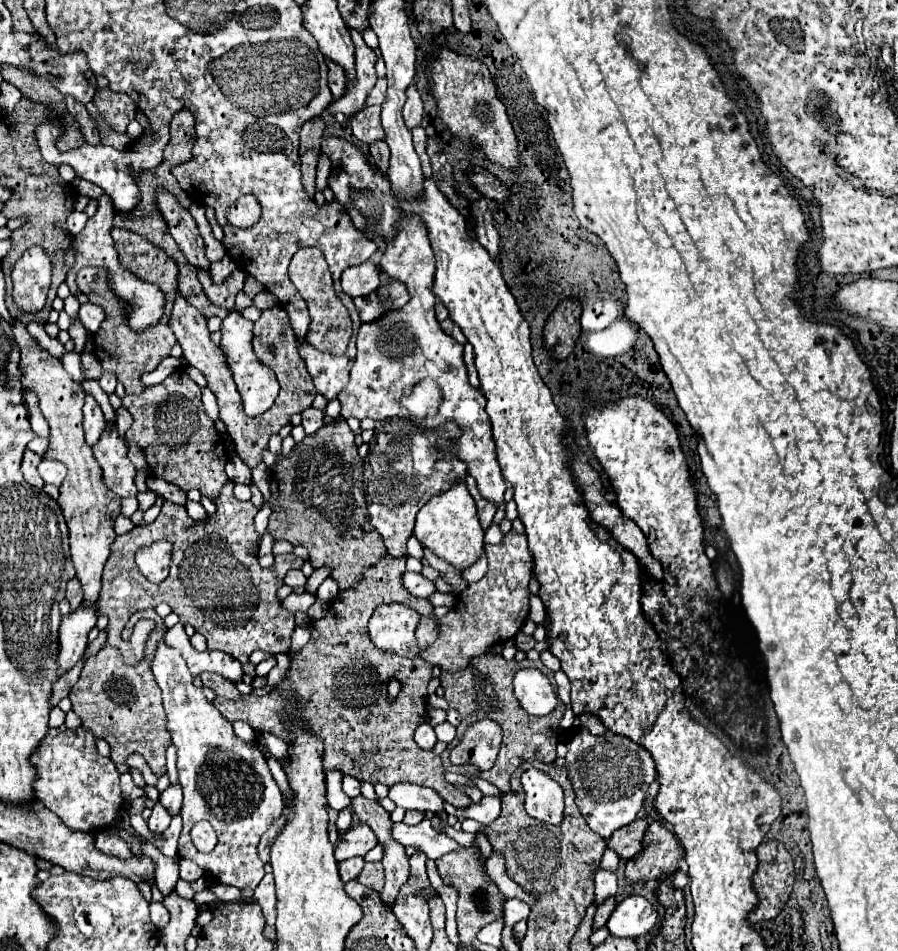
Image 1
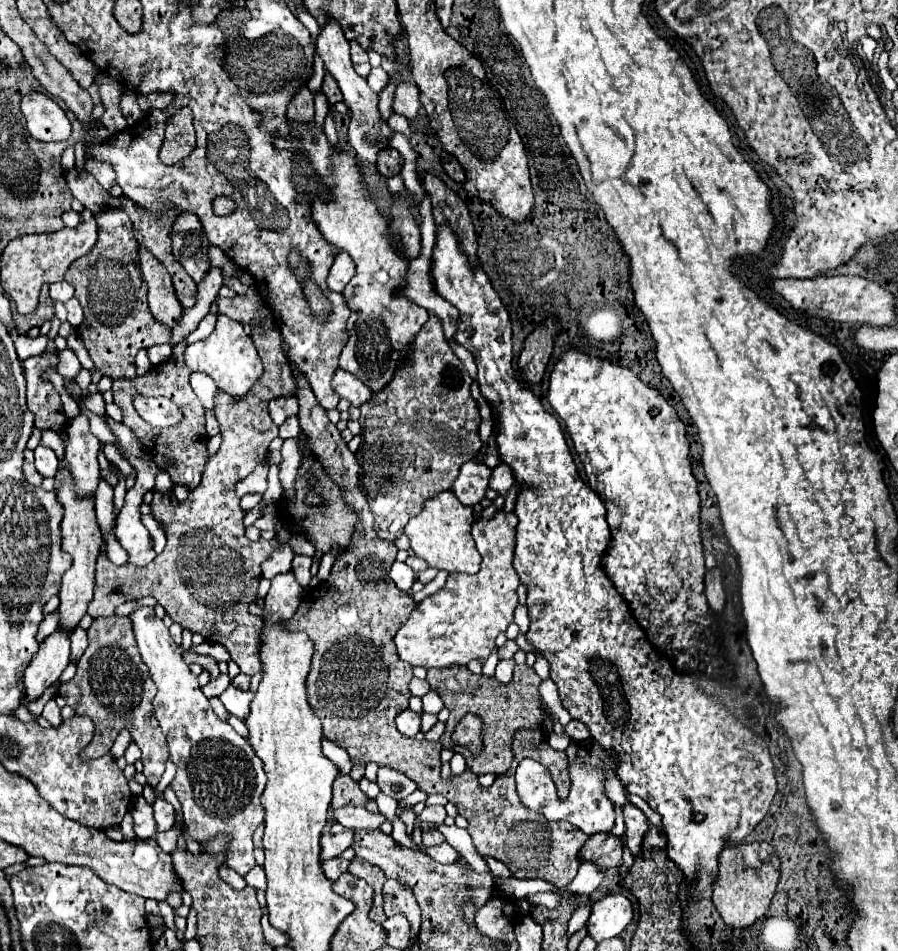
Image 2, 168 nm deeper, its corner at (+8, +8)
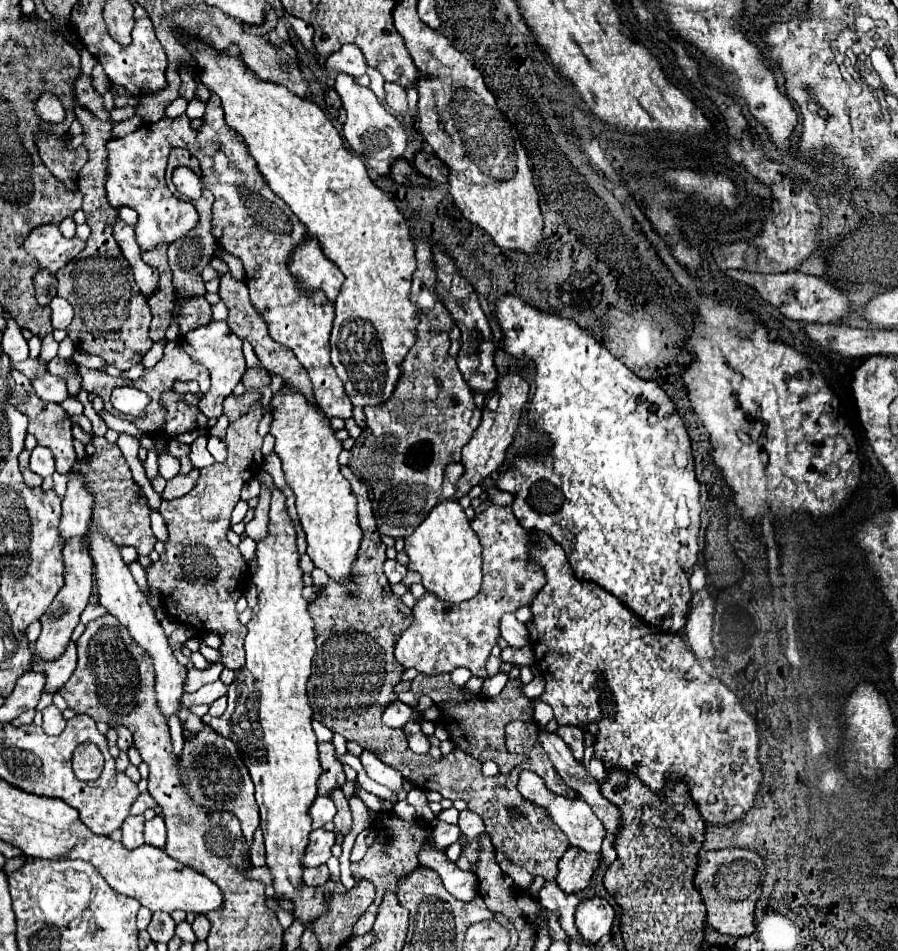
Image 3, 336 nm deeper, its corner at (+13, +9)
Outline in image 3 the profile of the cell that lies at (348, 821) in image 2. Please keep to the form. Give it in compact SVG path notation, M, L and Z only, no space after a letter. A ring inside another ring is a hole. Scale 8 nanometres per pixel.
M318 795L314 799L314 805L310 805L310 817L314 821L314 829L324 827L328 821L332 821L332 817L336 815L336 807L330 801L330 797L322 797Z

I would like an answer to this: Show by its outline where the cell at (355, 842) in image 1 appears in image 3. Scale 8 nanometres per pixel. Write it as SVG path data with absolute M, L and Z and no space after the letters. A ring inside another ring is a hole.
M316 829L310 833L310 843L306 847L306 853L302 857L304 867L318 867L324 865L330 857L330 849L336 843L336 837L332 831Z

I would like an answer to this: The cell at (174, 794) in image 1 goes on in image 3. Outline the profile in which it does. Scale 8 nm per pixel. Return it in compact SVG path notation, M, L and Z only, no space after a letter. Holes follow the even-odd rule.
M156 815L150 821L146 821L144 839L146 839L148 845L160 847L160 849L166 845L166 825L164 825L164 819L160 815Z

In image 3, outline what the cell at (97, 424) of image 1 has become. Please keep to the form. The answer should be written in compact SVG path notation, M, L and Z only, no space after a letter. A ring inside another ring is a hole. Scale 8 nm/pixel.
M68 473L68 491L62 501L62 519L58 525L58 533L64 541L86 533L92 517L92 505L94 497L86 491L84 481L80 481L78 473Z

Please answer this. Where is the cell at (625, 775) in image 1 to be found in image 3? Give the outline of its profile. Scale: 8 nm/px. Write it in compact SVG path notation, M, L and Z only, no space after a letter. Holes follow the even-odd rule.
M582 797L554 801L554 809L546 809L552 821L566 833L572 847L578 847L586 853L600 853L604 839L604 825L598 821L590 805Z

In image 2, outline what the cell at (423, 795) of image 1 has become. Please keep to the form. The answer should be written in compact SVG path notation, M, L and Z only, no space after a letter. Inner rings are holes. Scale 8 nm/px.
M379 768L377 784L379 784L383 794L387 794L387 796L391 796L395 800L403 800L411 792L417 790L417 784L411 778L407 778L405 774L401 774L401 772L393 770L393 768Z

